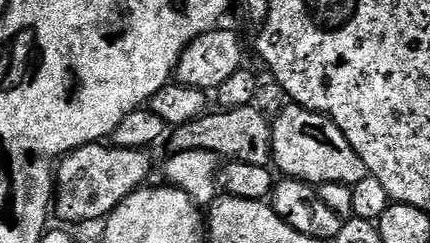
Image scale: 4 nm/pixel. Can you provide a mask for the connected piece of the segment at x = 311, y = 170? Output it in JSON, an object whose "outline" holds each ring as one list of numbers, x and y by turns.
{"outline":[[292,102,289,108,272,120,272,159,285,177,305,180,313,186,321,184,347,184,362,182,370,173,366,162,358,158,354,146,338,130,338,126,323,112,312,112]]}

